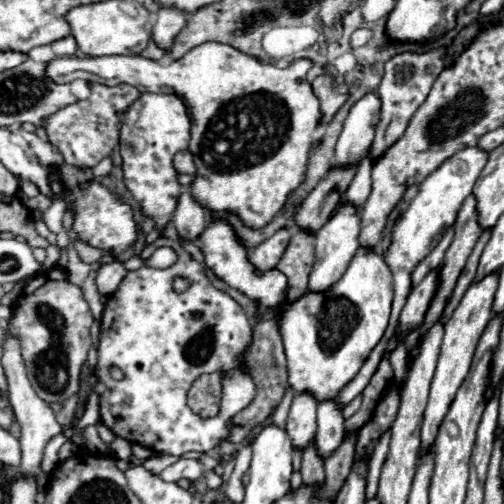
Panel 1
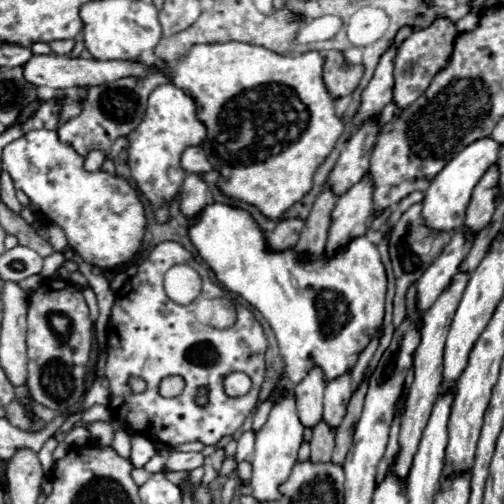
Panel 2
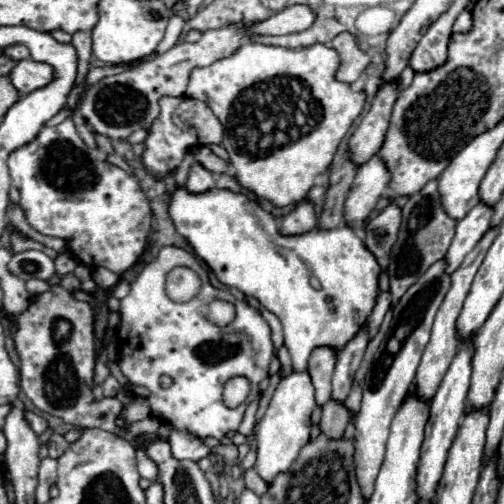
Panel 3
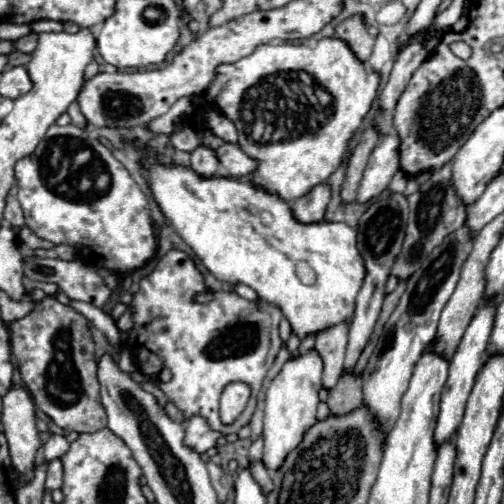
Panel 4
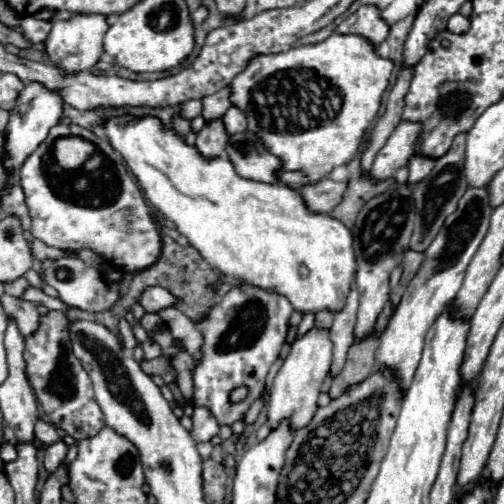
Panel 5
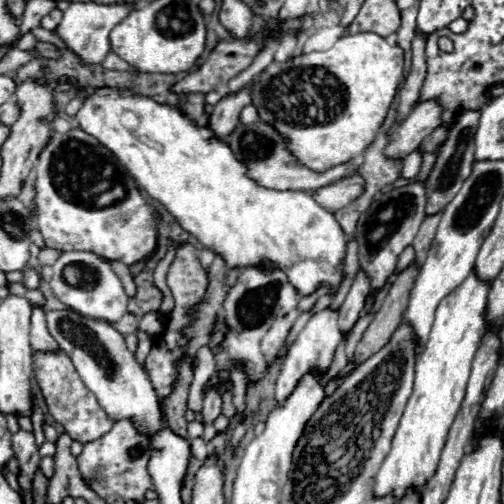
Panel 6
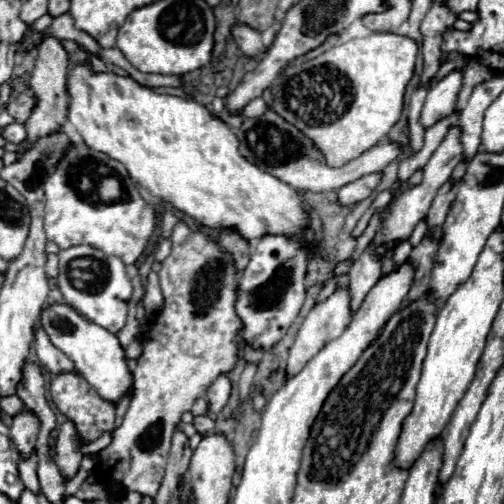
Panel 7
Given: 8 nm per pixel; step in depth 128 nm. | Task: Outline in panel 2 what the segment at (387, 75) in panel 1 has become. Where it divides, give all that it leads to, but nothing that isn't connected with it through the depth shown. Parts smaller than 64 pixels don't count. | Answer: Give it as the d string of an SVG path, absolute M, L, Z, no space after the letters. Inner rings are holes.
M440 16L428 28L416 30L406 42L402 42L402 46L396 52L396 60L394 60L394 82L396 82L394 84L394 102L396 102L398 110L404 110L406 106L410 106L428 88L428 84L436 76L436 72L448 64L456 36L458 36L458 30L456 30L454 22L446 16Z

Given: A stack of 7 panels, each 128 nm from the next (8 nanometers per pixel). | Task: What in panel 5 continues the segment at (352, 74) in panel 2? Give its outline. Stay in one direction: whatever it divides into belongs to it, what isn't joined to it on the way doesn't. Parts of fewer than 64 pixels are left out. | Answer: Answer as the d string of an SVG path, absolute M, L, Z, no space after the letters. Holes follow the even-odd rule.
M366 4L366 6L360 6L358 12L350 14L338 26L338 32L340 34L358 34L358 36L364 36L374 46L378 46L382 40L388 38L390 26L382 18L382 10L380 8L376 8L374 4Z

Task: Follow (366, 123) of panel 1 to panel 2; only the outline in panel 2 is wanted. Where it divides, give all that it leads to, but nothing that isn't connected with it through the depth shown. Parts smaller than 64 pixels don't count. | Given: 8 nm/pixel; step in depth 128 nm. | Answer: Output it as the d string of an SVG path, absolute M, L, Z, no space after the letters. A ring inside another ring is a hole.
M402 26L398 30L398 34L394 36L394 42L392 46L382 54L378 66L376 66L376 72L374 72L374 78L370 80L370 84L366 86L364 94L362 94L362 100L360 100L360 110L356 114L356 128L372 118L374 114L380 114L382 108L392 100L392 88L394 88L394 64L392 60L396 58L396 48L414 32L412 26Z

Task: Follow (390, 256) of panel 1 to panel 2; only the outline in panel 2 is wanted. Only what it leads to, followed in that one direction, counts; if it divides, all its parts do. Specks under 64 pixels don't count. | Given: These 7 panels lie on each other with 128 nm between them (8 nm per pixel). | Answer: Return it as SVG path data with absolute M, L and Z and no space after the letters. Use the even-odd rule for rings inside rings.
M480 138L466 146L458 156L454 156L444 170L430 182L430 188L424 192L424 210L422 216L430 228L452 232L464 224L464 212L468 208L468 200L472 196L472 188L484 176L484 172L498 160L500 144L492 138Z

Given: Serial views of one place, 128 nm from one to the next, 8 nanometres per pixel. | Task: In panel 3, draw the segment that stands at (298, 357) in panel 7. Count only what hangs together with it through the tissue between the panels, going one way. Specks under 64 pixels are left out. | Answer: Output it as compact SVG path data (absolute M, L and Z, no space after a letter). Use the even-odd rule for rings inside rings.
M308 370L304 372L290 372L284 376L268 404L268 410L260 422L258 430L258 460L256 460L256 472L270 484L276 474L288 472L292 462L296 460L300 448L310 440L310 430L312 430L312 410L316 408L314 400L314 388L312 388L312 378L308 376Z

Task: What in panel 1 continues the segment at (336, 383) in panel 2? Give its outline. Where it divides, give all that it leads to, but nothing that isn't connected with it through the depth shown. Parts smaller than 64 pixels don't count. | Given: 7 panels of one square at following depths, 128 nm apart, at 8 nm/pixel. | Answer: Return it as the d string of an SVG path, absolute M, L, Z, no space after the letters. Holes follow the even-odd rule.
M338 398L322 400L318 404L318 432L316 446L322 458L328 458L344 438L344 416Z

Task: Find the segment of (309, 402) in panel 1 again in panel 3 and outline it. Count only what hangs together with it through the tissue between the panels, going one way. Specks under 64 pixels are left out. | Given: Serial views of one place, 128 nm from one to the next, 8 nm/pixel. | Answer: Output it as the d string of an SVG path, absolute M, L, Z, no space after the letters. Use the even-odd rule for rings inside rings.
M330 346L314 348L308 360L308 370L312 372L312 384L316 388L316 402L322 406L330 400L332 394L332 374L336 368L338 352Z

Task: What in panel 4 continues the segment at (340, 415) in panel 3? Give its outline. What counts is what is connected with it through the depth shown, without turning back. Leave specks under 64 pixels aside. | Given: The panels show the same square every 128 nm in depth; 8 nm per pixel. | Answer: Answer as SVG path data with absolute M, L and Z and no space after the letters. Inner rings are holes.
M344 372L336 388L332 388L328 394L328 406L332 414L346 414L362 406L362 376Z

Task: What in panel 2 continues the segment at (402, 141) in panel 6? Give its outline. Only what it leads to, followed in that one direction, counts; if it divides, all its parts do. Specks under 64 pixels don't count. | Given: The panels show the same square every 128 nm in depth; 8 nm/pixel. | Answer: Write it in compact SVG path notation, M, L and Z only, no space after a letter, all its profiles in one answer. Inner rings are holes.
M366 174L358 184L354 184L344 196L338 198L338 204L332 212L332 228L328 234L326 254L332 254L348 240L362 236L368 230L368 222L374 216L372 208L374 184L370 174Z

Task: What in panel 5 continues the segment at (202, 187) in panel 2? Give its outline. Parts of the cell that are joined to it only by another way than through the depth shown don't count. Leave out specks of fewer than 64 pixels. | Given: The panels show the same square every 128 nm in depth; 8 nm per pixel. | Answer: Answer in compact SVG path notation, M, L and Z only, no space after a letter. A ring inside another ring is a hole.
M216 118L212 122L206 122L206 126L200 130L198 140L196 140L196 148L206 156L206 158L216 158L216 156L224 156L228 144L228 132L224 128L222 118Z

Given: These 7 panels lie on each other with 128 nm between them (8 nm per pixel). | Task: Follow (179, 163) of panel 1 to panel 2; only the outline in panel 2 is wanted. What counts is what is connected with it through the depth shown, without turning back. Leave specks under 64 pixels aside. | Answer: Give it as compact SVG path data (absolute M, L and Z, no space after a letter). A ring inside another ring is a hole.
M192 146L182 154L182 168L188 172L204 174L212 170L212 164L208 164L208 158L204 156L204 150L200 146Z

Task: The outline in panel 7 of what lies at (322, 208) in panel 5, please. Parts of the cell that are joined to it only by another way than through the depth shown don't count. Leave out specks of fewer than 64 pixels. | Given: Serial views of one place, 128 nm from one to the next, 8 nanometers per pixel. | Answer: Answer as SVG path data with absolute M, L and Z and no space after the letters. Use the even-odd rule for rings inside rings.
M374 172L374 174L362 176L362 178L346 184L346 186L342 186L342 188L338 190L338 200L340 200L340 204L342 204L342 206L348 206L348 204L358 204L358 202L362 202L364 198L368 198L368 196L374 194L374 190L378 188L380 180L382 180L382 174L380 174L380 172Z

